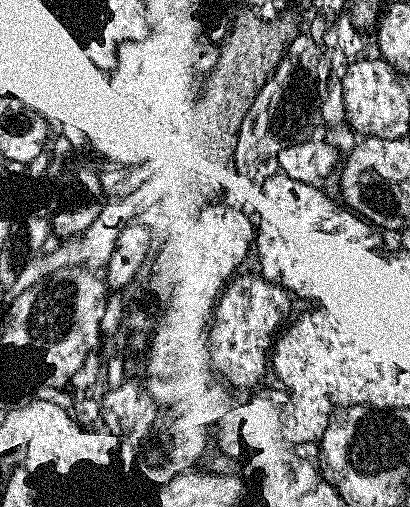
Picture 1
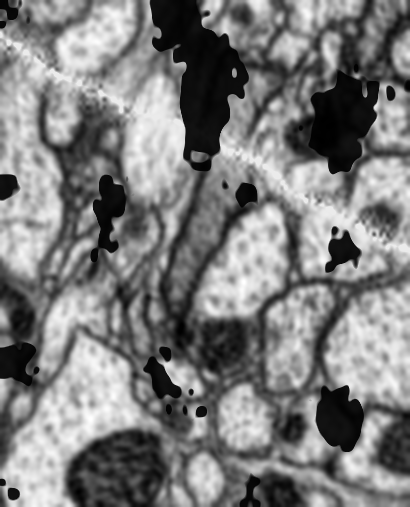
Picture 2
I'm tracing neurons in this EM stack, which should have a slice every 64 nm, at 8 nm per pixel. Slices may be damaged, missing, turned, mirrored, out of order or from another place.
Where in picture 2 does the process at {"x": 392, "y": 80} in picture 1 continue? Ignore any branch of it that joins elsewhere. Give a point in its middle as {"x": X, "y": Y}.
{"x": 389, "y": 115}

